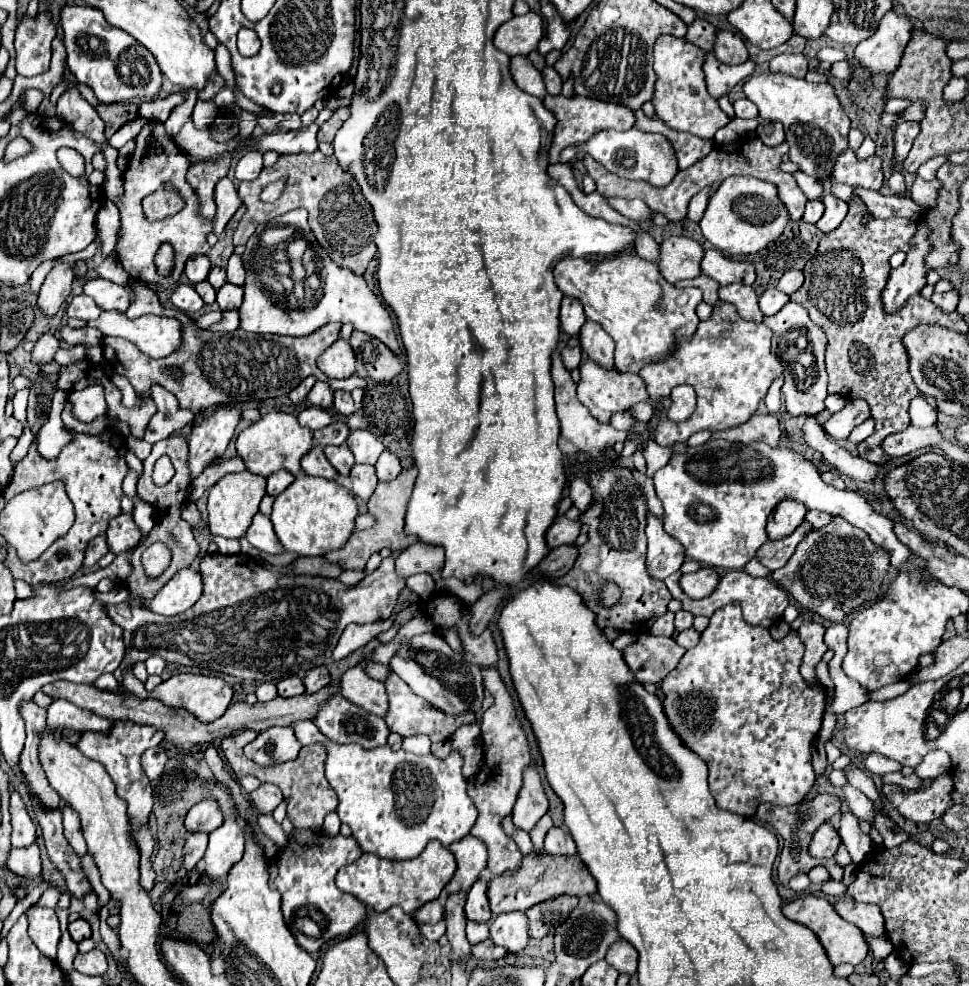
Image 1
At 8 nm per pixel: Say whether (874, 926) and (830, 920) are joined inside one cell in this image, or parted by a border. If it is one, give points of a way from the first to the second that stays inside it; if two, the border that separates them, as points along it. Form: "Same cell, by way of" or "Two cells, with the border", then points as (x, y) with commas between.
Two cells, with the border (833, 902), (837, 914), (839, 914), (841, 918), (847, 920), (847, 922), (856, 924), (861, 929), (861, 932), (864, 934), (866, 941), (868, 941)

